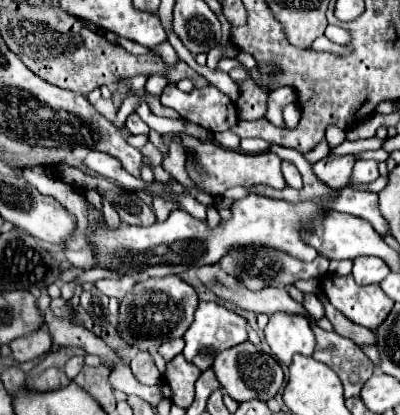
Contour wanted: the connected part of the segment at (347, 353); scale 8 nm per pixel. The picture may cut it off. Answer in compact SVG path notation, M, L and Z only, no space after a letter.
M307 317L309 325L315 333L317 347L313 353L313 359L329 365L345 387L345 397L355 397L367 383L367 379L373 375L373 361L355 345L351 339L337 335L335 331L323 331L317 327L313 317Z

